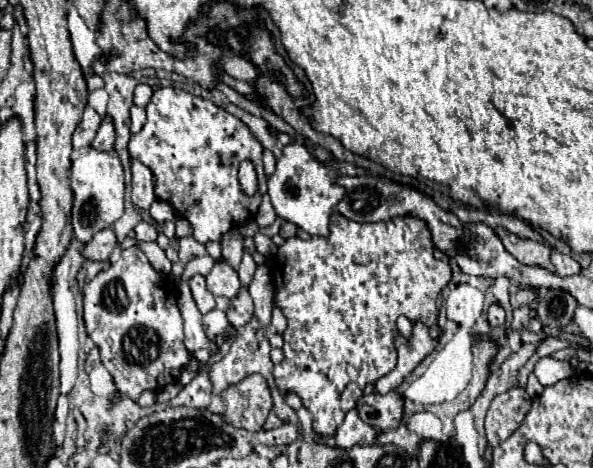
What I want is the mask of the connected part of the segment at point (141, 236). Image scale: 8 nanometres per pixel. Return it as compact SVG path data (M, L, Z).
M144 220L134 228L134 232L136 232L138 240L146 240L146 242L156 240L156 236L158 236L158 228L154 224L150 224L150 222L144 222Z

